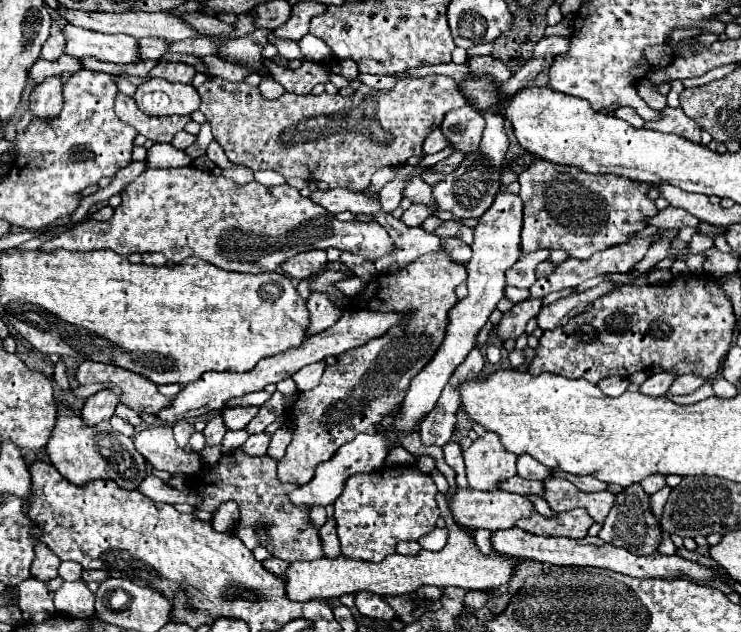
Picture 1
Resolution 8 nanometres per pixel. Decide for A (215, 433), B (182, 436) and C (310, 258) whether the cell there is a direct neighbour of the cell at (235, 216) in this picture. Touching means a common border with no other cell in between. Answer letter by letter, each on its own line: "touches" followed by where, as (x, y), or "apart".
A: apart
B: apart
C: touches (303, 251)

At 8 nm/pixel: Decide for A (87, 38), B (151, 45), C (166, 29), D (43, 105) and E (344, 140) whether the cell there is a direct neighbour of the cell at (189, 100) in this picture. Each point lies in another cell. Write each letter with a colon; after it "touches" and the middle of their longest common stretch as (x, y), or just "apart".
A: apart
B: apart
C: apart
D: apart
E: touches (199, 97)

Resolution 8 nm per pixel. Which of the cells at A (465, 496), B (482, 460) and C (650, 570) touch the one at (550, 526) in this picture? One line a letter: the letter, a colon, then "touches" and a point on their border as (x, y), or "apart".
A: touches (524, 517)
B: apart
C: touches (547, 535)

